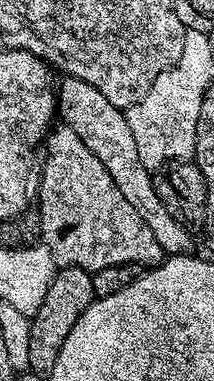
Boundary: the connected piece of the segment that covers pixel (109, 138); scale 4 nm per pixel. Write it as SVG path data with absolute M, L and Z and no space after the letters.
M69 76L62 81L56 92L56 110L61 121L72 128L72 132L76 132L76 136L88 144L88 152L92 152L92 156L96 156L96 160L108 168L108 176L112 176L116 188L120 188L124 200L128 200L128 204L136 208L140 220L152 228L152 236L156 236L156 244L160 244L163 255L191 253L195 249L194 238L190 235L193 233L183 223L177 222L156 196L152 172L140 164L140 152L136 152L136 140L132 137L132 128L128 128L125 113L108 104L108 100L104 100L104 96L86 81Z

